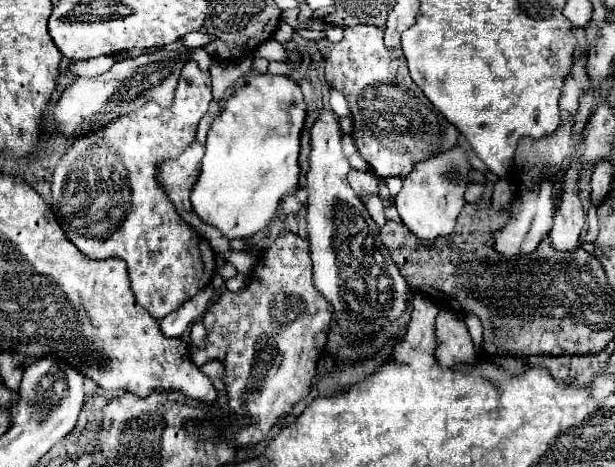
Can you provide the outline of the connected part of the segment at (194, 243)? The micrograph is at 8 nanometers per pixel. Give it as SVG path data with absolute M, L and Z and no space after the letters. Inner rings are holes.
M188 61L182 69L182 77L176 89L176 101L170 109L160 109L156 103L148 103L146 107L132 111L130 115L114 119L88 139L76 139L76 143L72 143L72 147L54 169L52 211L66 237L90 259L124 259L128 263L134 297L154 319L162 319L174 313L186 299L194 297L202 287L210 283L216 269L210 243L196 231L192 231L186 221L182 221L182 217L176 213L174 205L154 179L158 163L178 157L194 141L198 121L208 111L210 101L210 73L200 71L194 61Z

